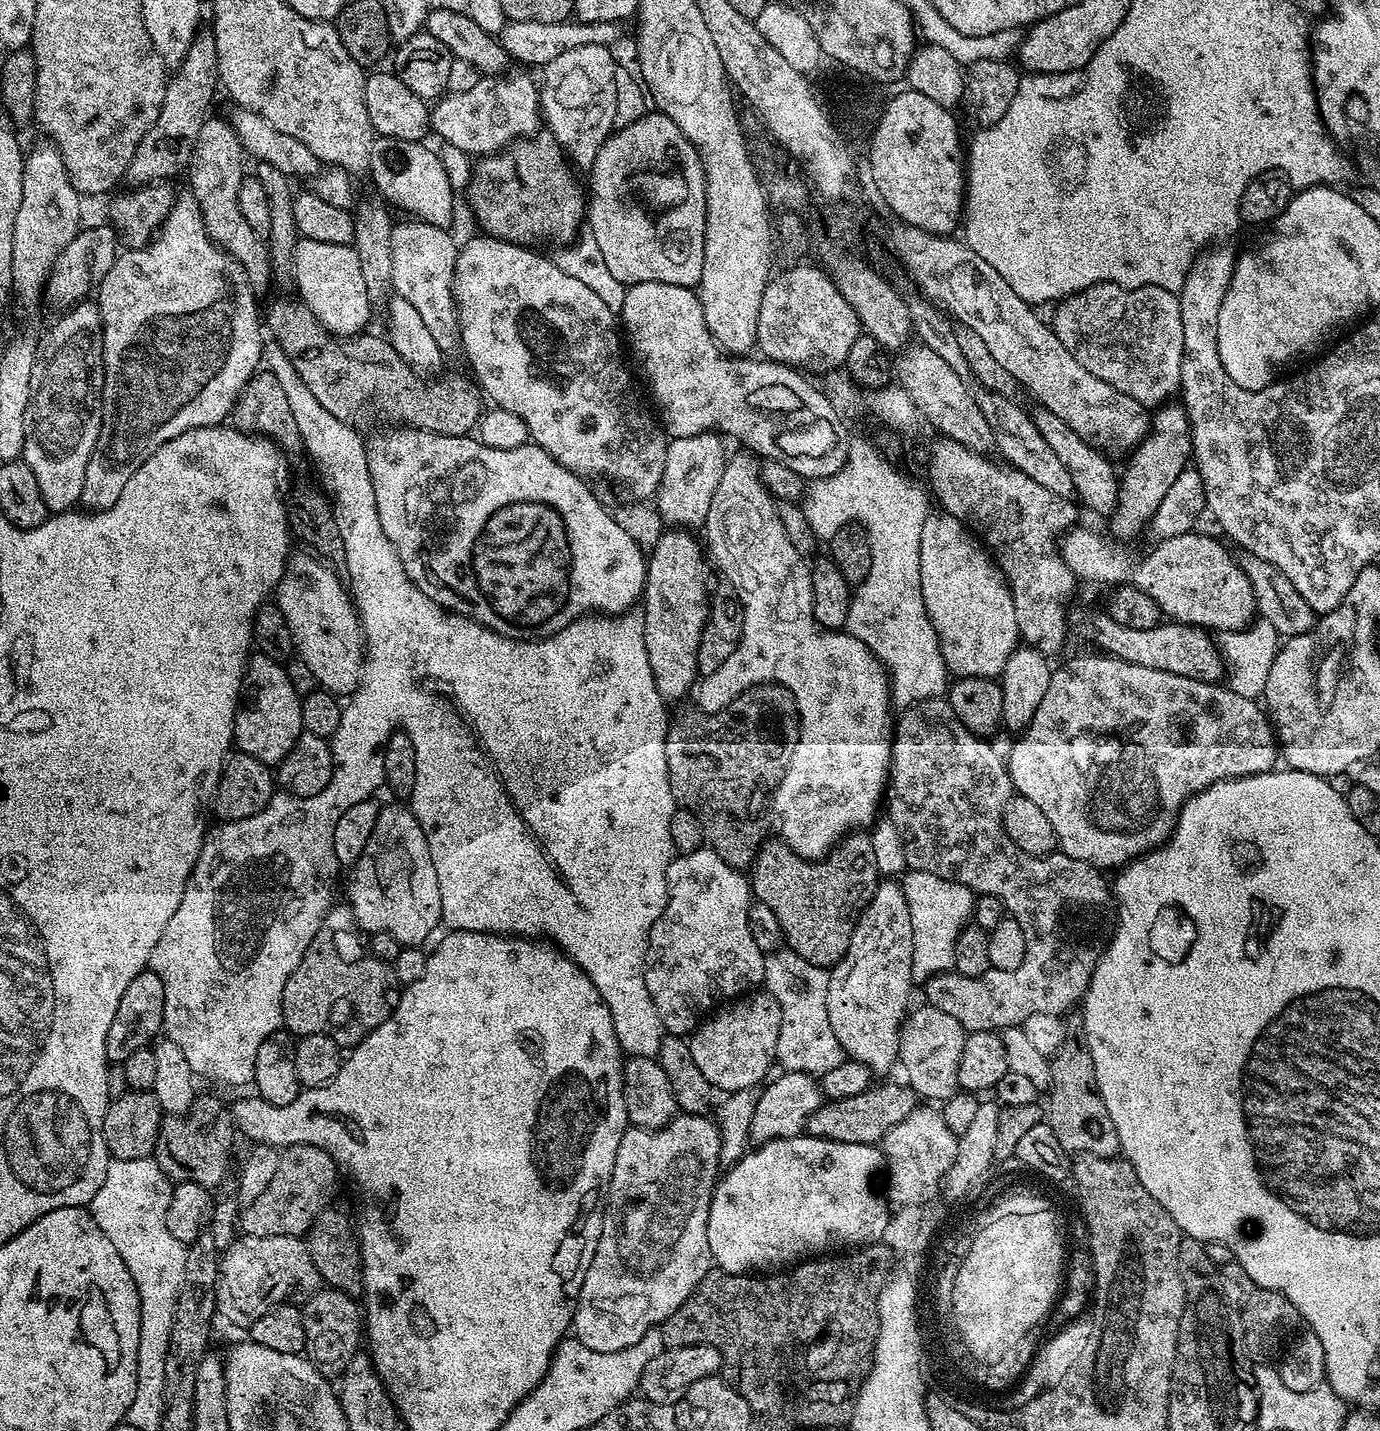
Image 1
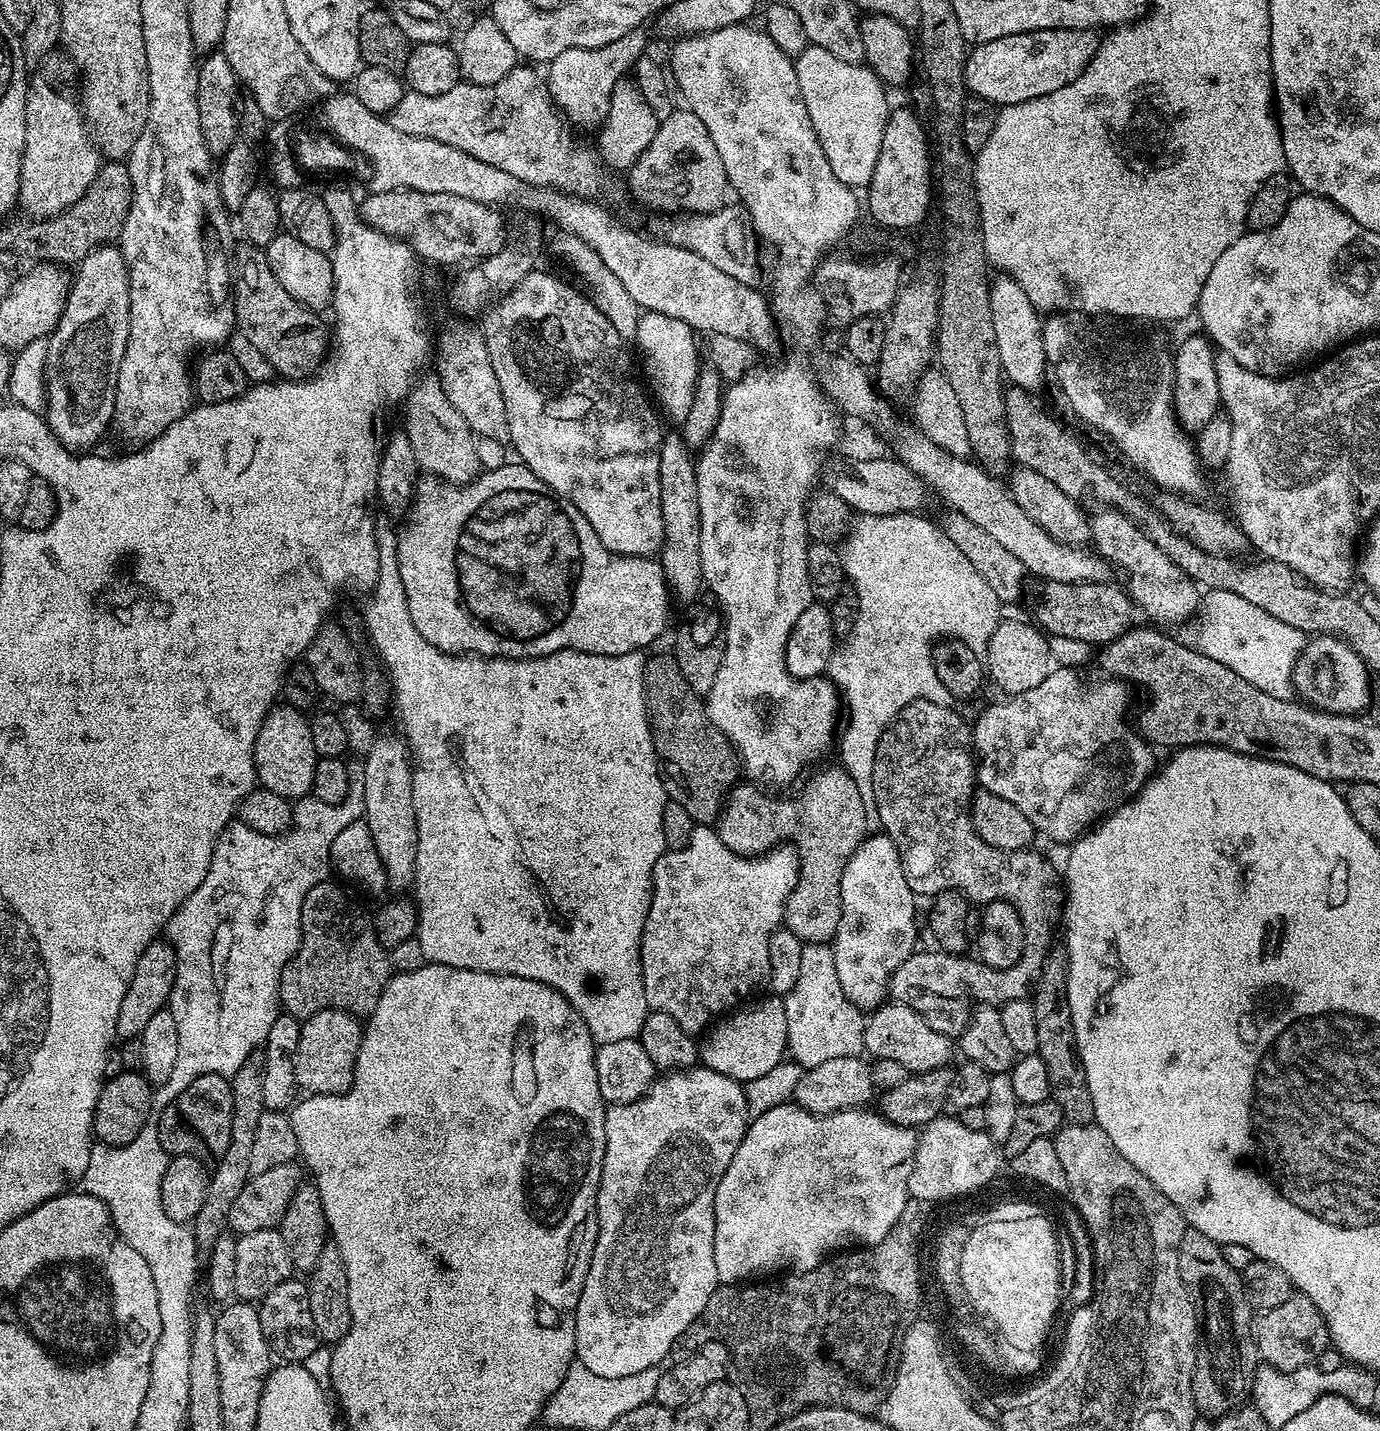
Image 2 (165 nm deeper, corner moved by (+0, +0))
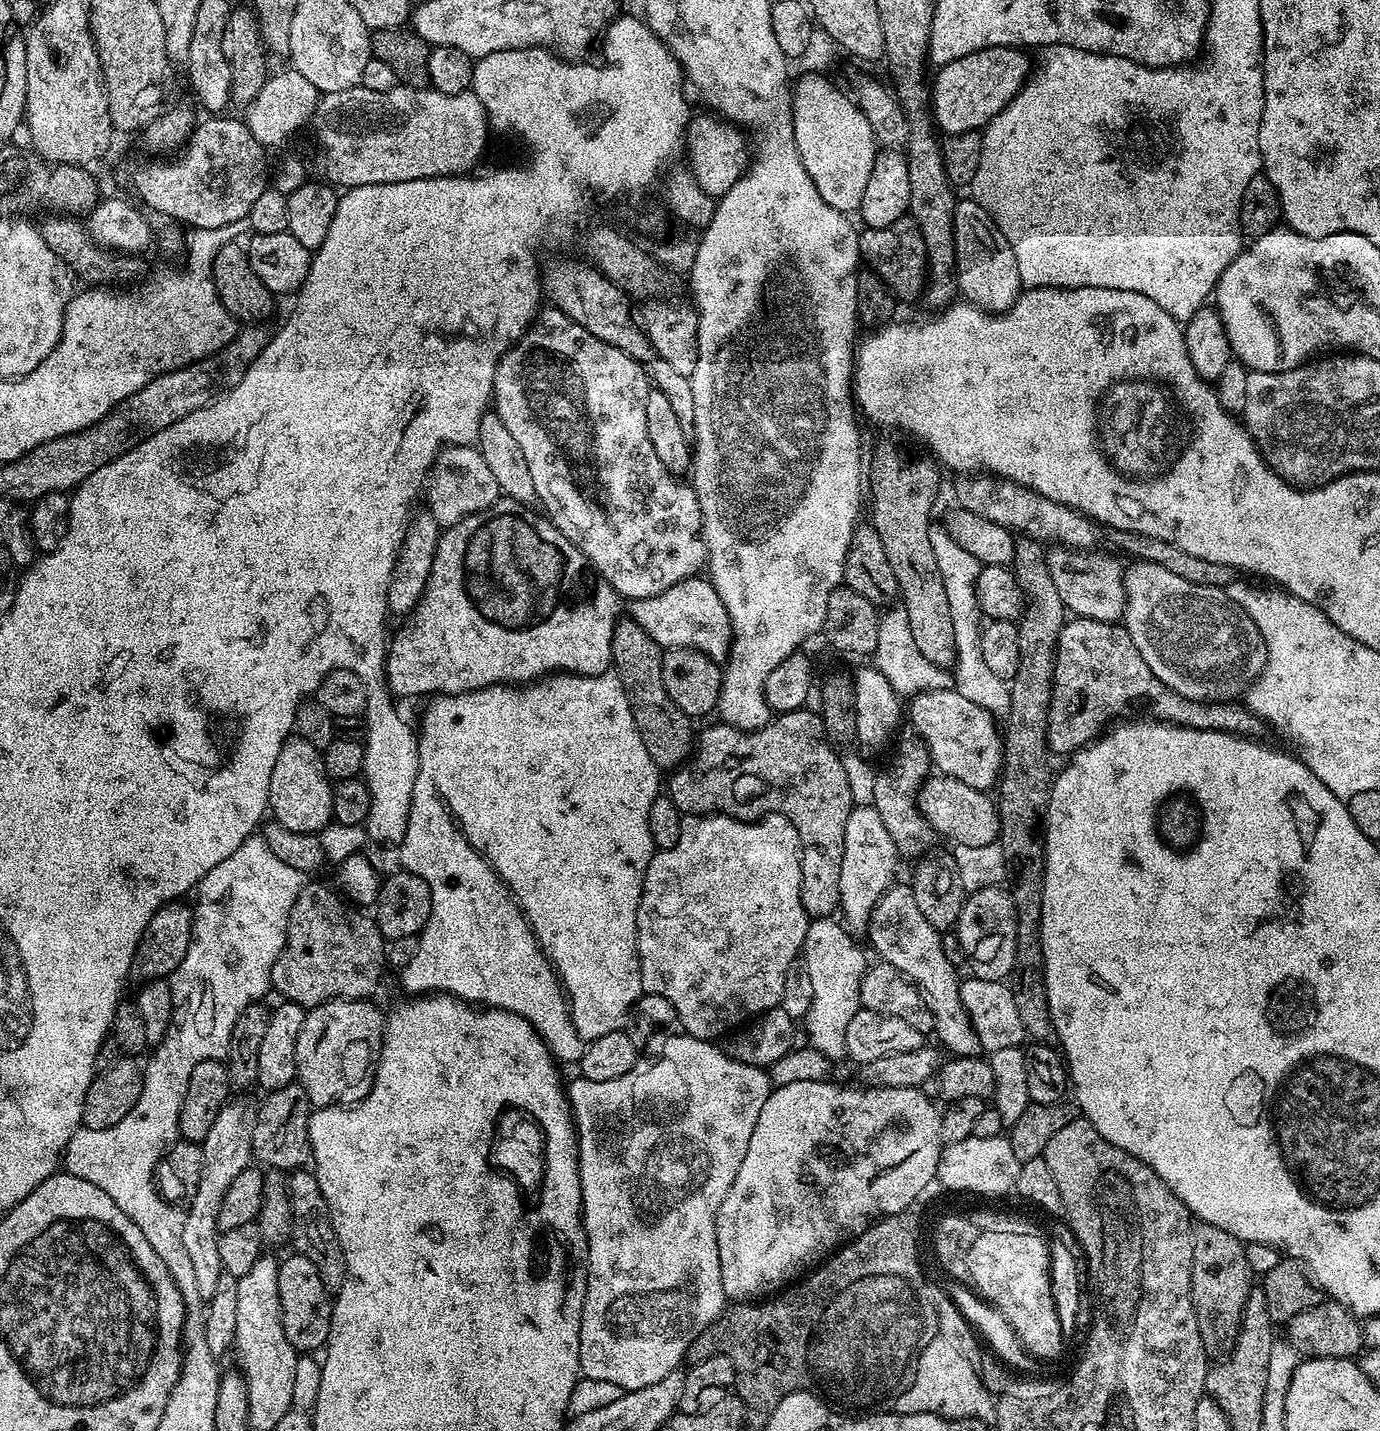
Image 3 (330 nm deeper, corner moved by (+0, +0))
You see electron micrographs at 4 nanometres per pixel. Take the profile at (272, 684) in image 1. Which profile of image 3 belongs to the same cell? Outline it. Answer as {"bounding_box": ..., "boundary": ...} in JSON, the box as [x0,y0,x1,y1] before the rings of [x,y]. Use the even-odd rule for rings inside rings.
{"bounding_box":[268,735,333,834],"boundary":[[[293,735],[285,742],[278,762],[274,762],[274,774],[270,774],[270,794],[268,795],[268,806],[270,816],[275,823],[286,826],[286,830],[295,832],[306,832],[319,834],[333,823],[332,819],[332,785],[333,781],[328,779],[326,766],[321,749],[310,746],[301,736]]]}

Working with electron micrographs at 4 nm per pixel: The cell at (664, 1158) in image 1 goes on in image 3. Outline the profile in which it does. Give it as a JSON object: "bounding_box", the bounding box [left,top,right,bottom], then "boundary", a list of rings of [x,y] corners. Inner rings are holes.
{"bounding_box":[567,1034,773,1392],"boundary":[[[668,1034],[663,1037],[660,1049],[653,1056],[637,1059],[636,1065],[622,1078],[610,1078],[610,1082],[590,1082],[583,1078],[576,1078],[571,1085],[567,1085],[568,1104],[572,1108],[572,1121],[576,1124],[576,1145],[580,1155],[580,1189],[582,1190],[582,1206],[584,1217],[584,1238],[586,1241],[586,1263],[588,1265],[588,1285],[586,1286],[586,1298],[584,1299],[584,1309],[580,1319],[580,1370],[587,1378],[598,1378],[598,1382],[614,1382],[622,1390],[633,1392],[642,1386],[654,1386],[654,1382],[662,1382],[666,1374],[677,1371],[681,1367],[682,1361],[688,1355],[690,1342],[702,1334],[709,1324],[715,1322],[726,1307],[726,1297],[722,1290],[722,1270],[720,1269],[720,1255],[718,1254],[718,1238],[716,1237],[716,1215],[722,1206],[722,1198],[730,1190],[734,1178],[738,1178],[738,1166],[742,1166],[742,1158],[746,1158],[746,1146],[750,1146],[750,1134],[754,1134],[754,1126],[758,1126],[758,1114],[762,1114],[762,1106],[766,1106],[766,1098],[772,1093],[773,1083],[771,1075],[765,1069],[754,1064],[747,1064],[741,1060],[735,1060],[727,1051],[724,1052],[719,1047],[719,1043],[710,1040],[699,1040],[687,1034]]]}

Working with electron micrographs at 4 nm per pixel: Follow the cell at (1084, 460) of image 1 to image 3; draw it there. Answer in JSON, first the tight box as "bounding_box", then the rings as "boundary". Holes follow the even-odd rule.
{"bounding_box":[1122,562,1268,704],"boundary":[[[1147,562],[1133,565],[1124,574],[1126,606],[1122,623],[1130,638],[1134,638],[1138,654],[1146,658],[1146,666],[1150,666],[1154,676],[1181,697],[1207,704],[1239,701],[1253,682],[1264,674],[1268,661],[1264,639],[1250,614],[1238,607],[1223,588],[1186,582],[1186,578],[1178,578],[1178,574],[1166,570],[1166,566]]]}

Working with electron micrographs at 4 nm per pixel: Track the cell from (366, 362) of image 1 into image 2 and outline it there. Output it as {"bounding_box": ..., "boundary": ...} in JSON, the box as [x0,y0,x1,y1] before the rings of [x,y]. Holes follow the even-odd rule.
{"bounding_box":[231,242,330,378],"boundary":[[[240,242],[231,258],[232,308],[236,311],[239,335],[250,338],[262,350],[268,365],[284,378],[308,378],[323,365],[330,352],[330,328],[319,320],[317,313],[299,304],[282,290],[282,282],[270,270],[268,253],[257,244]]]}

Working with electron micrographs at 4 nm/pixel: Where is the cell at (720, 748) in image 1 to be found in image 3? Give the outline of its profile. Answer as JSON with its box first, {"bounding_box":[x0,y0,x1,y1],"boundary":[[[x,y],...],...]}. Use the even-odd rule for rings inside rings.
{"bounding_box":[612,618,694,770],"boundary":[[[631,618],[617,619],[616,629],[614,630],[614,638],[612,639],[612,662],[614,671],[619,676],[622,686],[626,690],[626,698],[630,702],[630,710],[634,714],[634,722],[638,726],[638,734],[642,738],[642,742],[646,742],[646,750],[650,754],[650,758],[655,762],[657,768],[661,770],[672,770],[677,766],[685,763],[689,759],[690,753],[694,748],[694,732],[692,736],[693,717],[688,716],[682,710],[678,710],[678,706],[674,706],[674,702],[670,698],[670,694],[666,694],[666,686],[662,682],[662,657],[665,654],[665,649],[661,648],[658,642],[654,642],[654,638],[650,638],[650,634],[646,634],[646,630],[642,630],[642,626],[638,626],[638,622]]]}

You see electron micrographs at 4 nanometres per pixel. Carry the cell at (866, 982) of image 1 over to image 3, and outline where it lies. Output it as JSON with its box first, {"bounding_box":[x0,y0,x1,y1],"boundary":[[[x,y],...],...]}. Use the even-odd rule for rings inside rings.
{"bounding_box":[839,807,898,933],"boundary":[[[853,807],[850,818],[846,818],[839,907],[839,911],[844,912],[843,923],[853,933],[867,933],[868,923],[872,921],[872,911],[876,909],[876,903],[897,879],[896,860],[898,861],[898,853],[894,846],[894,838],[890,838],[890,830],[886,830],[878,810],[874,807]]]}

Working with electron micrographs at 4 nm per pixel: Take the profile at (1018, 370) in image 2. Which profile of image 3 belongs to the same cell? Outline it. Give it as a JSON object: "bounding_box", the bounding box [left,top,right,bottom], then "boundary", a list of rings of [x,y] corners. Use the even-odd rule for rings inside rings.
{"bounding_box":[954,198,1022,314],"boundary":[[[974,198],[957,199],[954,210],[954,250],[956,251],[956,287],[959,295],[983,312],[999,314],[1009,312],[1020,297],[1022,285],[1018,262],[1006,234],[986,214]]]}

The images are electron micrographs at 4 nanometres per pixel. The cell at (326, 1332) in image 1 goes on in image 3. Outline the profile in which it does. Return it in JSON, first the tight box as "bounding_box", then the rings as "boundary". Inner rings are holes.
{"bounding_box":[288,1170,346,1290],"boundary":[[[296,1170],[288,1176],[288,1193],[292,1207],[292,1234],[290,1244],[299,1255],[310,1258],[329,1290],[338,1290],[346,1276],[346,1258],[342,1254],[342,1246],[332,1229],[328,1217],[326,1198],[322,1198],[322,1190],[316,1181],[316,1173],[312,1170]]]}

